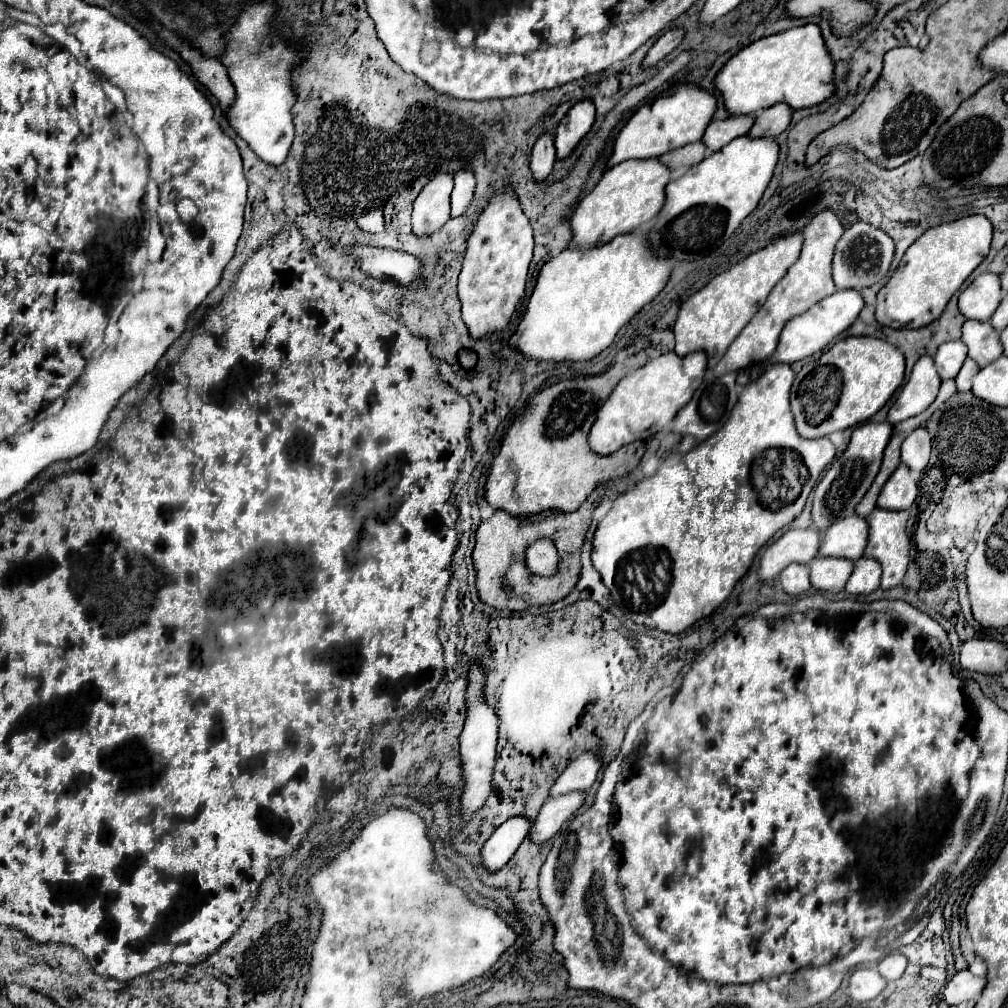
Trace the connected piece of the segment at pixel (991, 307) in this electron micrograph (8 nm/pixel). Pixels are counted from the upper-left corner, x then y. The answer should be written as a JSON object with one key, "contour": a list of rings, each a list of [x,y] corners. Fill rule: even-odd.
{"contour":[[[981,273],[959,295],[959,311],[961,315],[965,315],[965,319],[989,321],[1001,299],[1003,299],[1003,289],[999,275]]]}

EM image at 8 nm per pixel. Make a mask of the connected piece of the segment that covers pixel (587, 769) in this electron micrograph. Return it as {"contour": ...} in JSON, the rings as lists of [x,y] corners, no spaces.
{"contour":[[[583,753],[575,761],[567,765],[567,769],[559,775],[555,785],[551,787],[551,797],[573,793],[573,791],[589,791],[597,779],[597,771],[601,769],[601,761],[595,753]]]}

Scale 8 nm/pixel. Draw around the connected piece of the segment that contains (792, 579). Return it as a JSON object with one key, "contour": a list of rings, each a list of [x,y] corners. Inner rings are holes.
{"contour":[[[791,563],[781,575],[779,575],[779,585],[781,589],[791,595],[791,597],[799,597],[805,595],[811,589],[809,583],[809,569],[805,565],[799,563]]]}

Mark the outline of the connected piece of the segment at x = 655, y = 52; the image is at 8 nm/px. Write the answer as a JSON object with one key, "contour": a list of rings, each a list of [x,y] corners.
{"contour":[[[669,29],[667,33],[663,33],[657,43],[647,51],[645,59],[643,59],[643,69],[649,69],[653,65],[657,65],[661,59],[665,59],[683,39],[683,29]]]}

